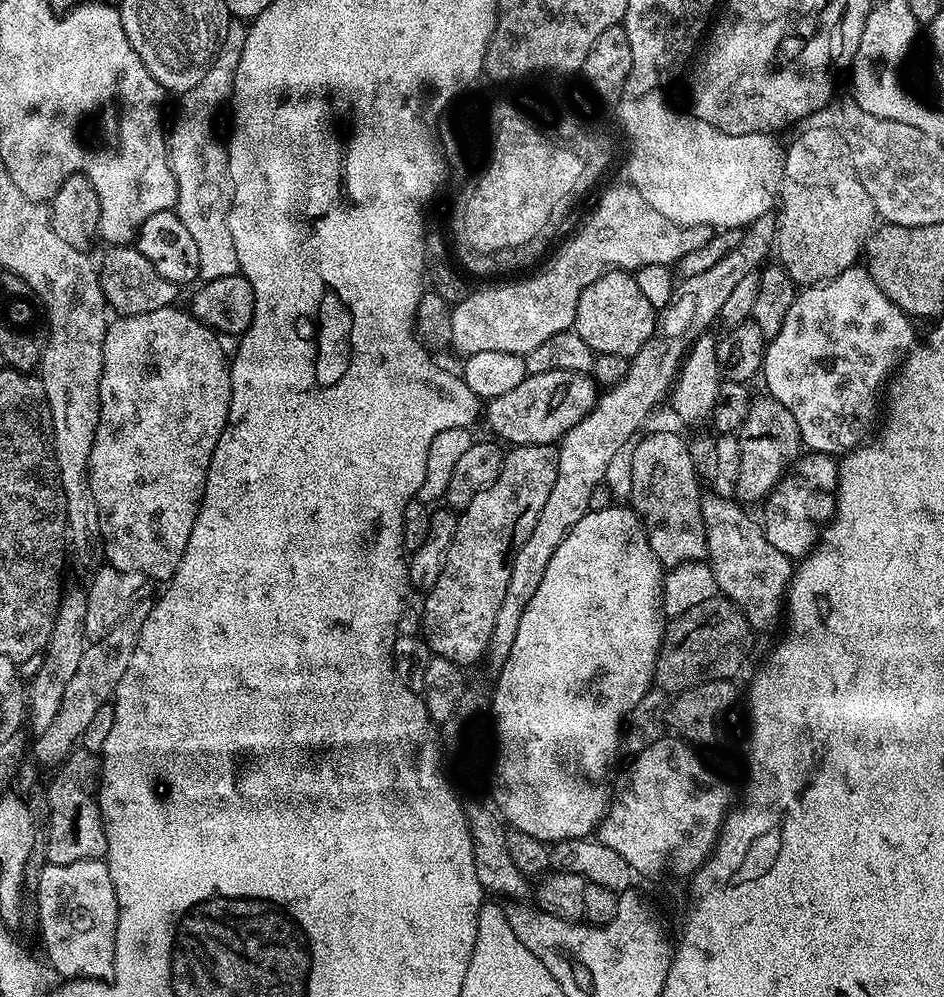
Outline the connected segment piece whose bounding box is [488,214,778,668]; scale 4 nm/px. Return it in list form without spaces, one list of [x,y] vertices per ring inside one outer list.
[[[772,214],[758,218],[753,224],[749,224],[747,228],[743,229],[738,246],[734,246],[724,258],[719,259],[714,266],[711,266],[710,270],[705,270],[702,274],[697,274],[694,277],[683,278],[675,285],[672,301],[665,308],[657,311],[654,330],[650,334],[650,338],[646,338],[646,342],[642,342],[642,350],[638,350],[638,354],[634,354],[628,360],[626,374],[619,383],[603,391],[590,413],[565,433],[559,441],[557,474],[553,489],[550,490],[550,495],[540,511],[540,516],[538,516],[532,533],[512,556],[509,585],[506,586],[505,597],[502,598],[491,640],[488,643],[488,660],[489,662],[491,660],[496,665],[496,668],[503,667],[510,656],[510,650],[514,648],[518,625],[525,613],[526,606],[530,604],[535,591],[542,584],[542,577],[546,574],[546,567],[549,565],[550,558],[553,557],[554,550],[561,544],[565,534],[589,512],[592,493],[604,482],[603,478],[607,474],[616,454],[623,448],[630,436],[635,437],[637,435],[637,433],[635,434],[636,428],[643,426],[644,419],[652,412],[652,407],[663,396],[665,399],[672,387],[672,381],[676,379],[676,373],[680,370],[680,364],[688,353],[688,349],[692,347],[692,343],[698,337],[705,335],[711,329],[708,327],[712,323],[717,323],[720,320],[722,305],[726,303],[728,296],[738,286],[738,281],[741,278],[747,278],[750,274],[759,273],[760,269],[764,267],[766,261],[771,257],[768,255],[773,255],[777,221],[777,217]]]

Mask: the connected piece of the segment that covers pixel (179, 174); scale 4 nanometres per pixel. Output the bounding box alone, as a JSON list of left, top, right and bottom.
[166,22,248,282]

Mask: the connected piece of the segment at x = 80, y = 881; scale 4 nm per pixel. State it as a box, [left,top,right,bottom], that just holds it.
[34,860,120,981]

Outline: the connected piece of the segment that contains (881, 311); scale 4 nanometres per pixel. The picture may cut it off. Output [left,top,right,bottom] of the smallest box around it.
[762,266,917,454]

